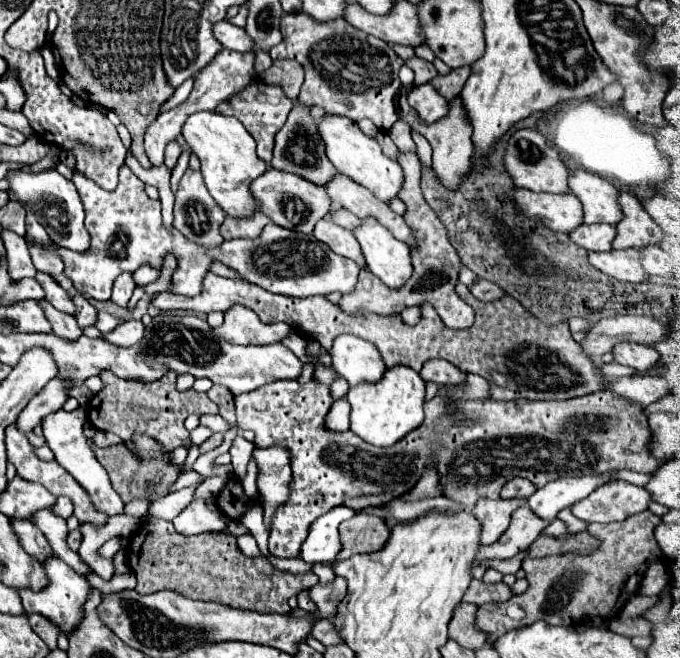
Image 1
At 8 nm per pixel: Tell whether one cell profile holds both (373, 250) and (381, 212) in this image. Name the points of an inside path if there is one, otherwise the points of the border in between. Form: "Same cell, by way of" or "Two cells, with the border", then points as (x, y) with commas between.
Two cells, with the border (361, 220), (366, 220), (367, 218), (375, 219), (379, 226), (384, 226), (390, 231), (391, 236), (394, 236), (399, 242), (406, 243), (412, 249)

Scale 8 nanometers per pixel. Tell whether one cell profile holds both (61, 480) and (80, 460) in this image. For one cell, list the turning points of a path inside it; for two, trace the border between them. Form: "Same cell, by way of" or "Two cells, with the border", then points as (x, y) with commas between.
Two cells, with the border (54, 460), (84, 487), (94, 507), (109, 515), (109, 517)

